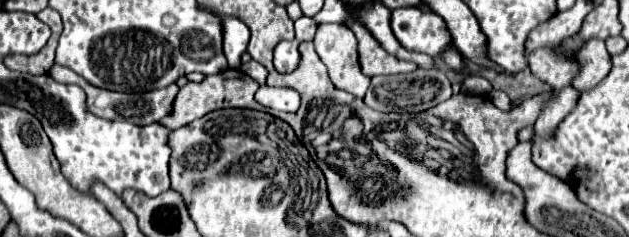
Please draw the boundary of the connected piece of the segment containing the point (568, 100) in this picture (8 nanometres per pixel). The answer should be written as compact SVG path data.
M573 88L561 90L561 94L543 108L537 124L534 125L534 135L542 138L552 136L559 123L574 109L579 96L581 96L581 92L577 92Z

